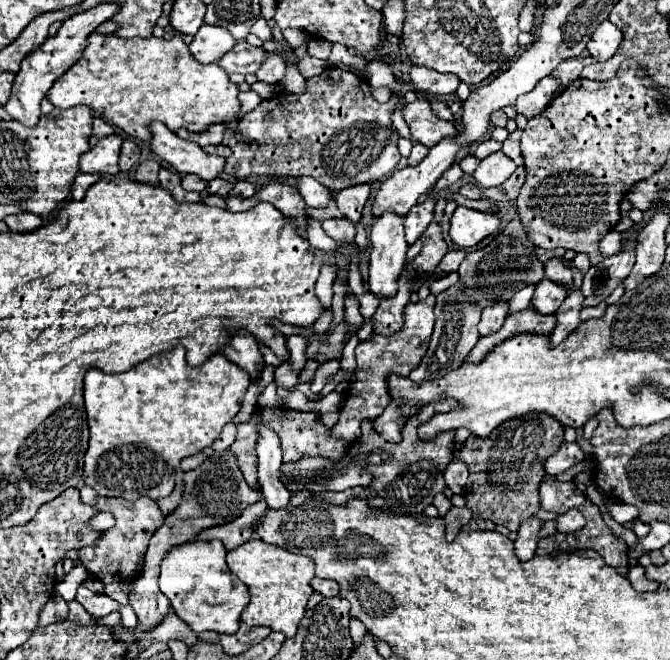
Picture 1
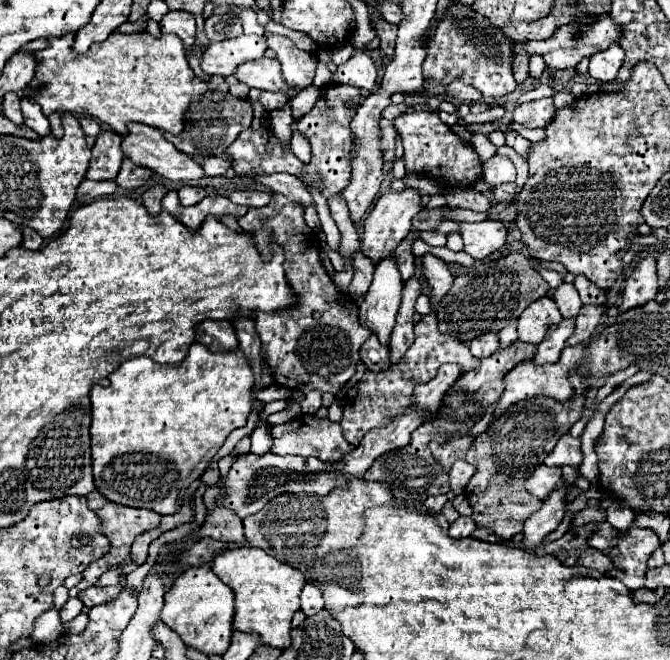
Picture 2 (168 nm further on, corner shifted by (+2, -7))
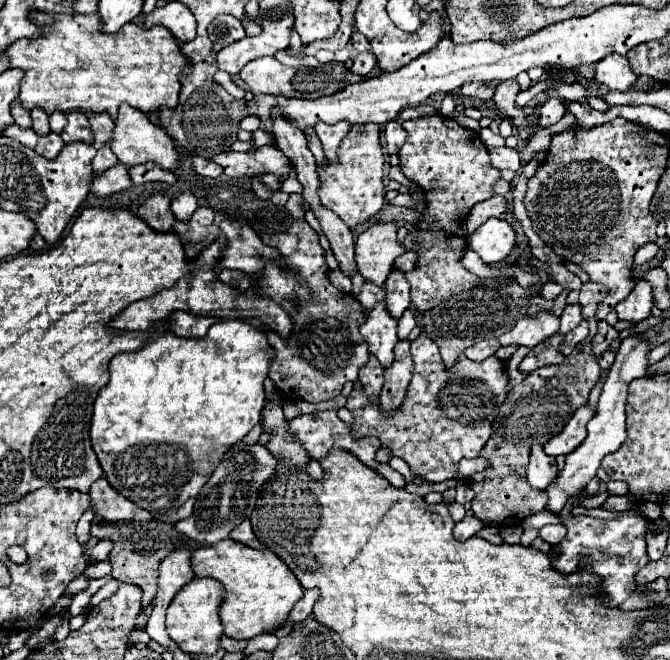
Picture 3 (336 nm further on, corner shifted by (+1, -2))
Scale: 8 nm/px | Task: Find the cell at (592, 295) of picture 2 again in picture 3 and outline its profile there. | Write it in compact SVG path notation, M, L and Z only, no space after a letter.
M586 282L580 288L580 306L582 316L588 318L590 336L580 342L570 356L564 358L562 366L544 366L536 372L528 374L522 384L516 384L506 402L500 406L500 414L494 422L492 438L486 442L484 450L480 452L492 466L480 474L468 478L468 486L476 492L472 500L474 516L480 518L484 524L498 524L498 526L516 526L524 518L540 512L546 508L548 496L544 490L536 490L526 482L526 466L528 466L528 446L532 442L546 444L552 436L556 436L572 418L572 414L588 402L588 394L594 384L600 380L600 366L598 358L592 354L590 342L596 334L596 306L604 300L604 286Z

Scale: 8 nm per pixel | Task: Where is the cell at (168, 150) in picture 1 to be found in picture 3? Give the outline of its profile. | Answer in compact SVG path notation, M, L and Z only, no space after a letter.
M120 104L118 118L114 122L110 148L116 154L116 158L126 166L136 166L136 164L144 164L144 162L156 162L164 170L174 170L176 158L178 158L178 152L174 148L174 140L160 126L152 124L150 118L144 112L136 110L136 108L128 106L128 104Z

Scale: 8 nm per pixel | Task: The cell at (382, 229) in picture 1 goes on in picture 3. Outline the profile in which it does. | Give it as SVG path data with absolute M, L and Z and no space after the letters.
M378 302L378 306L370 310L370 316L360 326L360 334L368 344L368 352L378 358L382 368L392 366L394 362L394 346L398 344L396 324L398 322L386 310L386 302Z

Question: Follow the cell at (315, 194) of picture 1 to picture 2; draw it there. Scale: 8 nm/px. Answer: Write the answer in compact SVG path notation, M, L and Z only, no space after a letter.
M275 173L275 175L267 175L267 177L255 177L259 183L271 187L271 191L277 191L281 195L285 195L289 201L299 203L303 209L313 207L313 195L307 189L307 185L297 179L295 175L287 175L287 173Z

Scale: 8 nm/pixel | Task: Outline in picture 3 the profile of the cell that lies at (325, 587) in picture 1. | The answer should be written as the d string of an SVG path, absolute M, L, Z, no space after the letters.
M306 590L304 596L302 596L302 598L296 602L296 606L292 608L286 624L288 624L288 622L298 624L298 622L306 620L306 618L312 614L312 606L314 606L316 600L318 600L318 590Z

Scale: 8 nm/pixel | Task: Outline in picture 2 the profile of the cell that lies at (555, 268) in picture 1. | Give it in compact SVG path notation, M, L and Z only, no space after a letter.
M561 283L559 287L555 287L553 301L557 303L563 317L577 317L579 315L581 299L579 299L579 293L575 291L573 283Z

